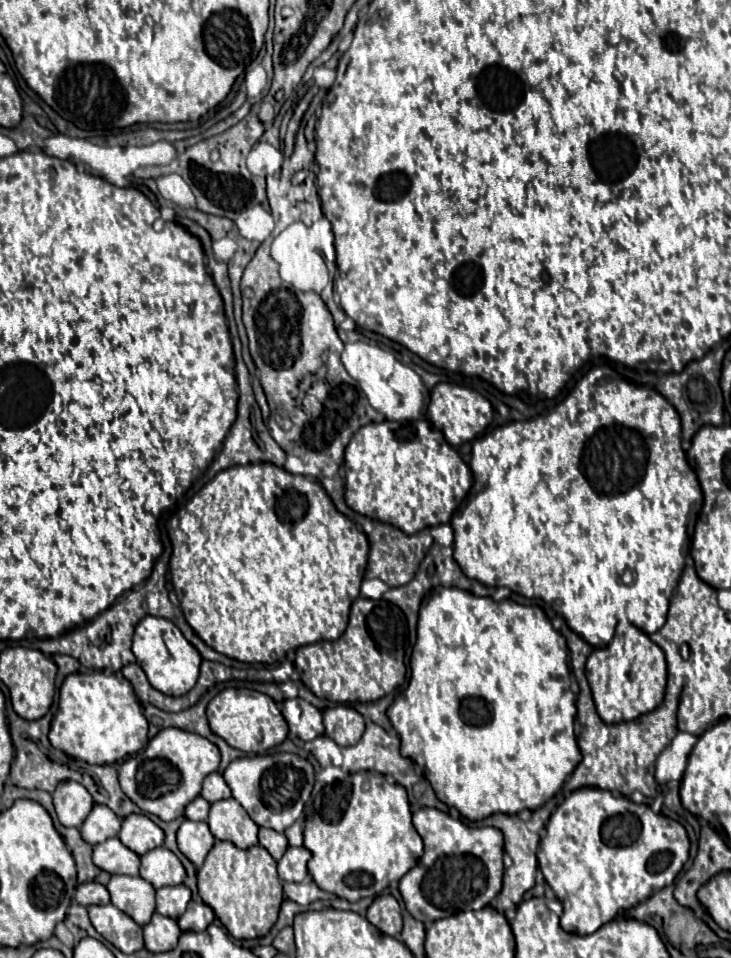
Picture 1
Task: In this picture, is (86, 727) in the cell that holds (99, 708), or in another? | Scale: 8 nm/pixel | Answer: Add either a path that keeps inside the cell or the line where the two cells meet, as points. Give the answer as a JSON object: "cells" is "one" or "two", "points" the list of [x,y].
{"cells":"one","points":[[93,718]]}

